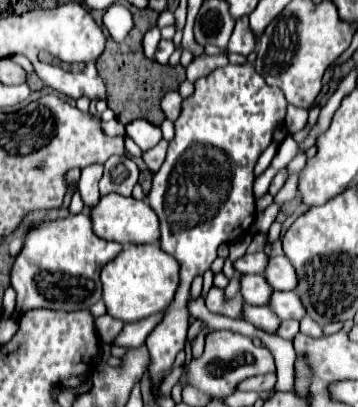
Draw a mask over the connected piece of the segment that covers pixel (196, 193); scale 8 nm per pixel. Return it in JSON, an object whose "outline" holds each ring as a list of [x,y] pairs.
{"outline":[[[228,64],[212,70],[208,76],[198,78],[194,94],[182,100],[180,116],[174,120],[174,138],[148,194],[148,204],[160,220],[160,250],[174,256],[180,264],[176,298],[146,338],[152,356],[152,380],[168,372],[176,354],[186,346],[190,326],[188,300],[194,276],[210,268],[220,244],[234,242],[252,228],[256,216],[252,194],[254,166],[258,156],[270,146],[272,132],[284,122],[284,116],[284,94],[278,88],[270,88],[252,64]]]}

